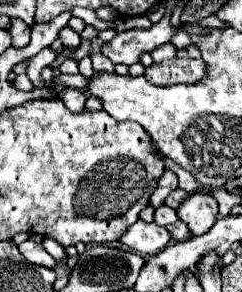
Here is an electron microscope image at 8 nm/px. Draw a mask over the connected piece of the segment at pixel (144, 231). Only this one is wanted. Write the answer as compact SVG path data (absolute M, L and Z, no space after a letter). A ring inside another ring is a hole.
M137 220L133 226L129 226L119 240L137 254L157 254L171 242L165 226L159 226L155 222L147 224L143 220Z

